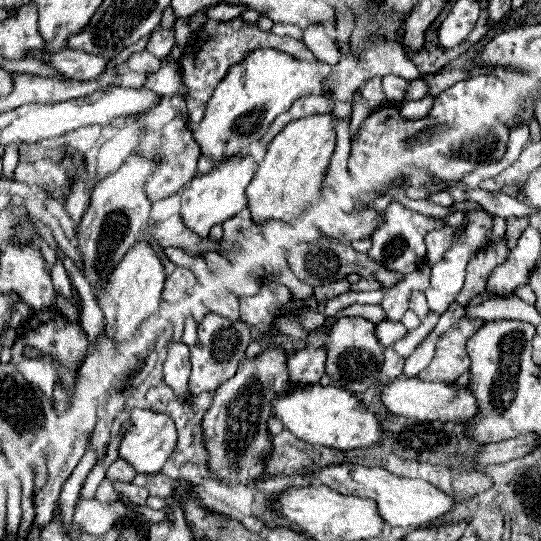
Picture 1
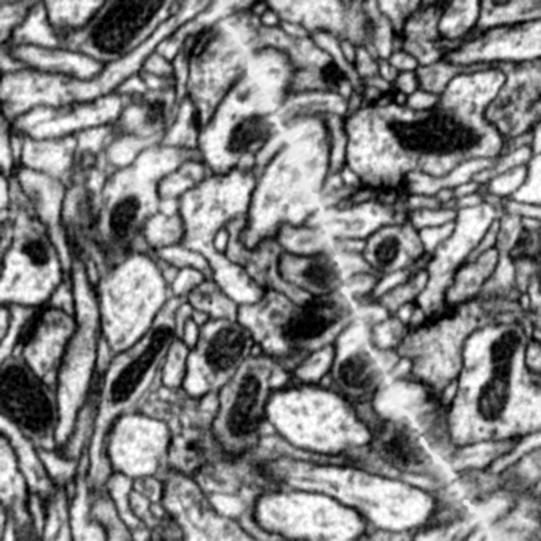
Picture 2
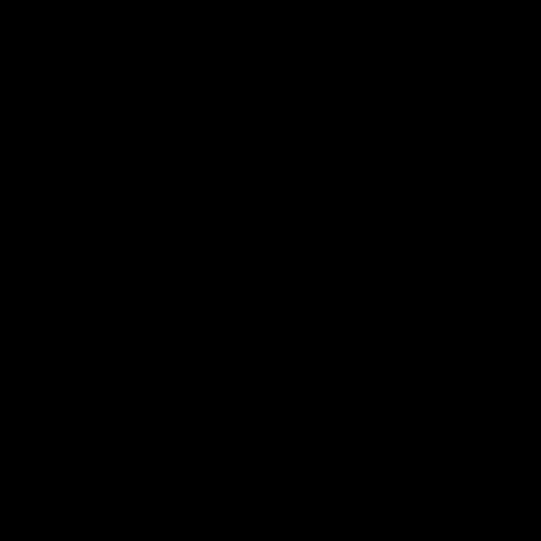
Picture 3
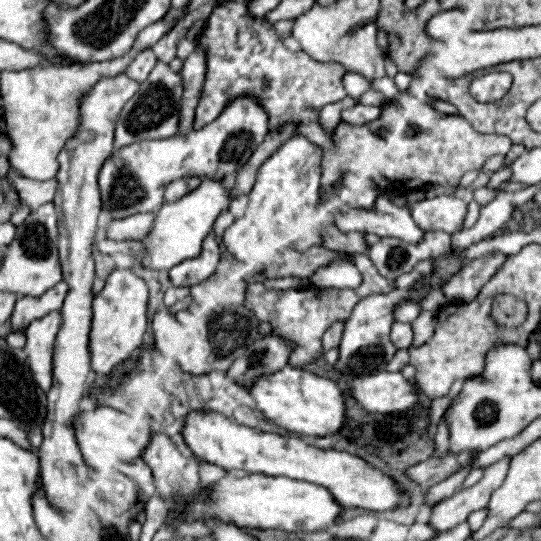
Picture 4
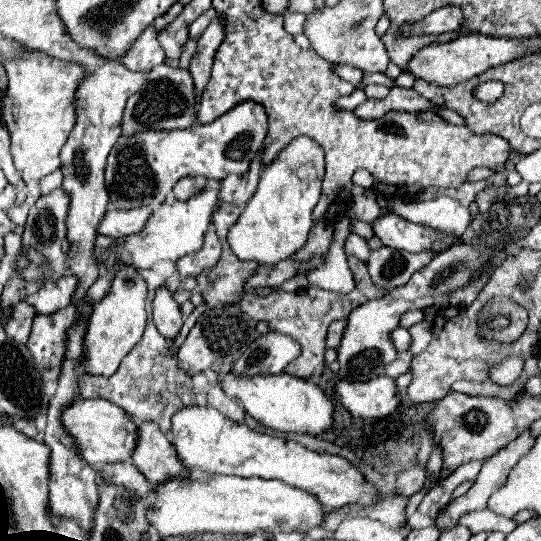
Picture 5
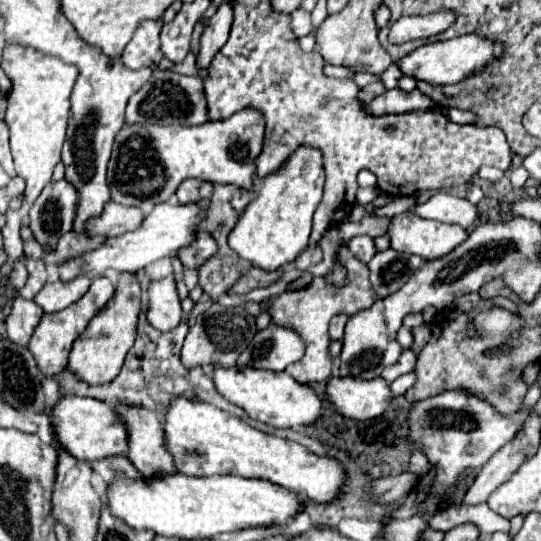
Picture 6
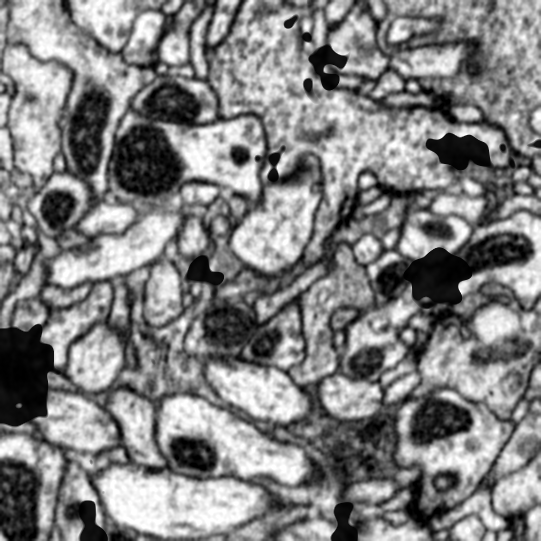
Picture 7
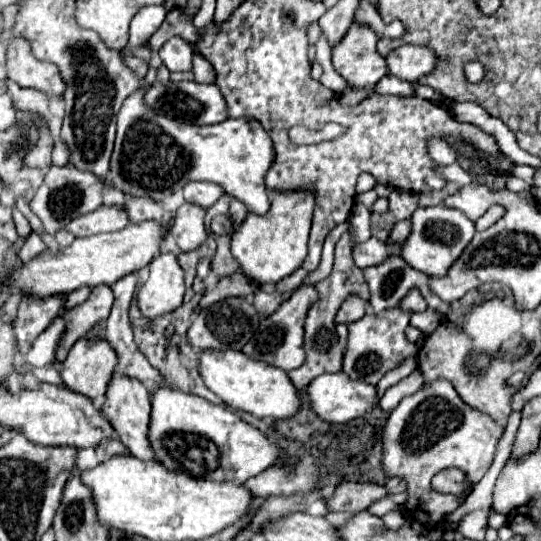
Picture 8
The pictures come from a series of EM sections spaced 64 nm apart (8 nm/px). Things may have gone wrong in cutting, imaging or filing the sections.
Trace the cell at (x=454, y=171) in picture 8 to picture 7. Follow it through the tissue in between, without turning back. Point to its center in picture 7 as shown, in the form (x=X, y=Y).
(x=470, y=186)

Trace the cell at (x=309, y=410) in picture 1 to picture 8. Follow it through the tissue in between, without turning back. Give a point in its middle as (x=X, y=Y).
(x=247, y=385)

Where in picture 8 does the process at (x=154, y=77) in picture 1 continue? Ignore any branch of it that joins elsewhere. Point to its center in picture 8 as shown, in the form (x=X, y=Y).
(x=150, y=19)

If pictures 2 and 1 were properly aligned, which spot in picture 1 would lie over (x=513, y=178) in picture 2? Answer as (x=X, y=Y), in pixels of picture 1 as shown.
(x=520, y=180)

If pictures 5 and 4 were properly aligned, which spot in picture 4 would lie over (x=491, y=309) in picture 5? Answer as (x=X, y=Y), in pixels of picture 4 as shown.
(x=495, y=304)

